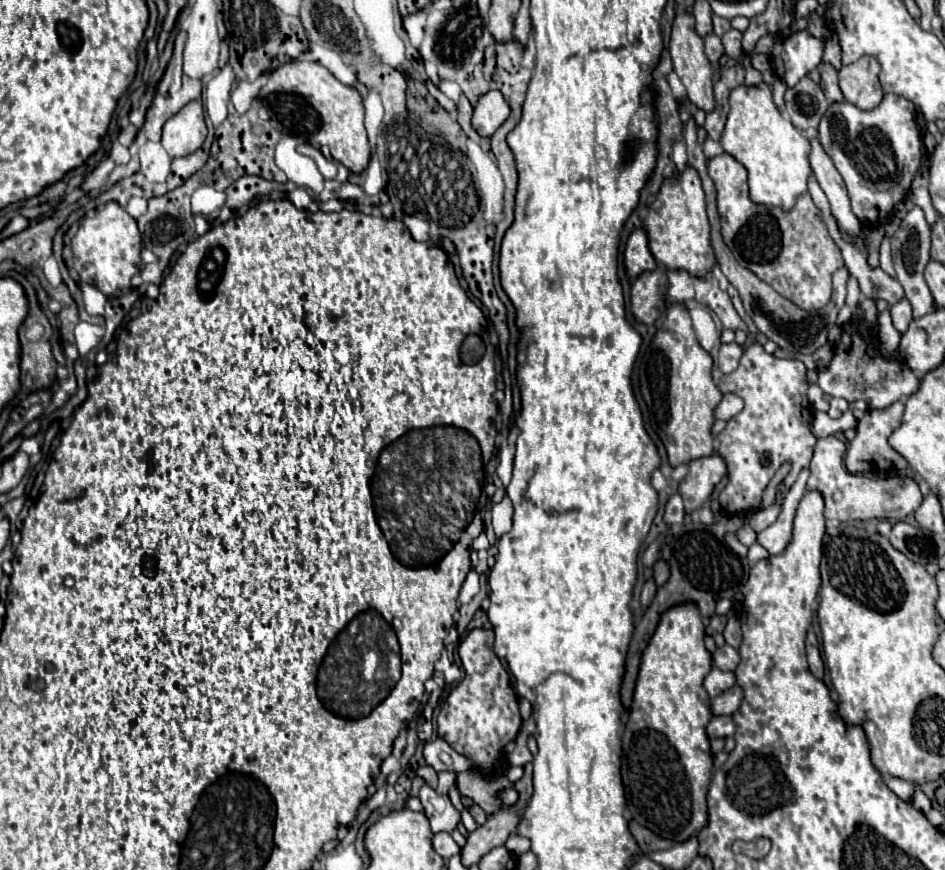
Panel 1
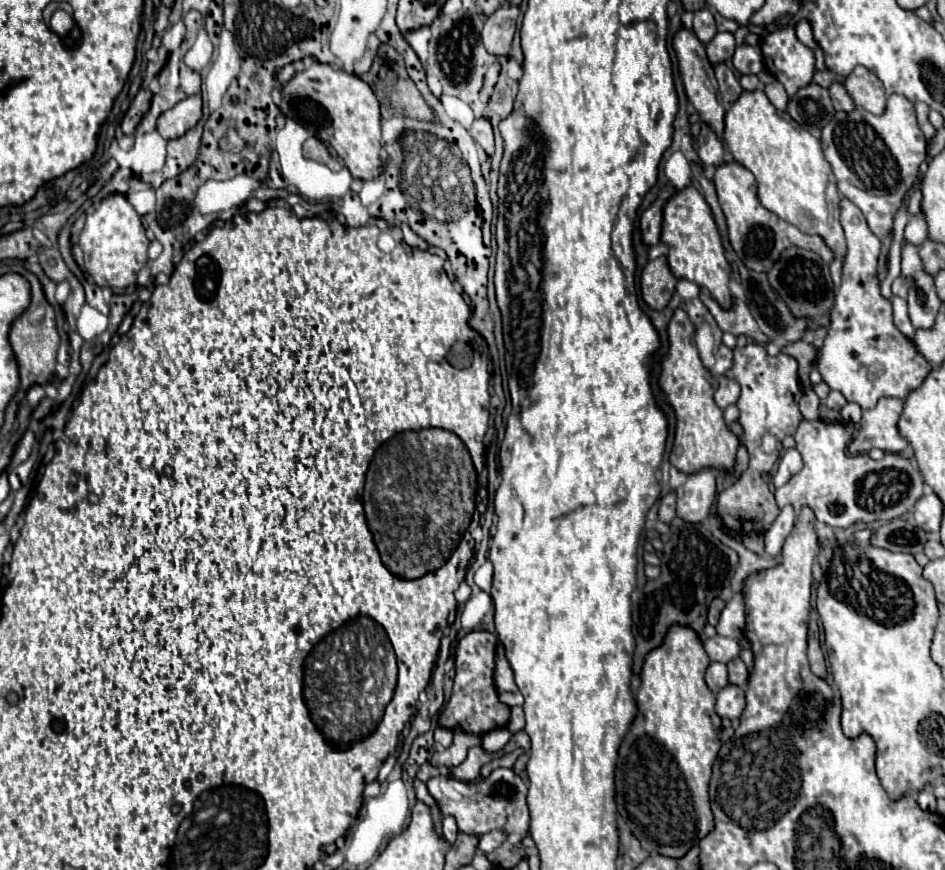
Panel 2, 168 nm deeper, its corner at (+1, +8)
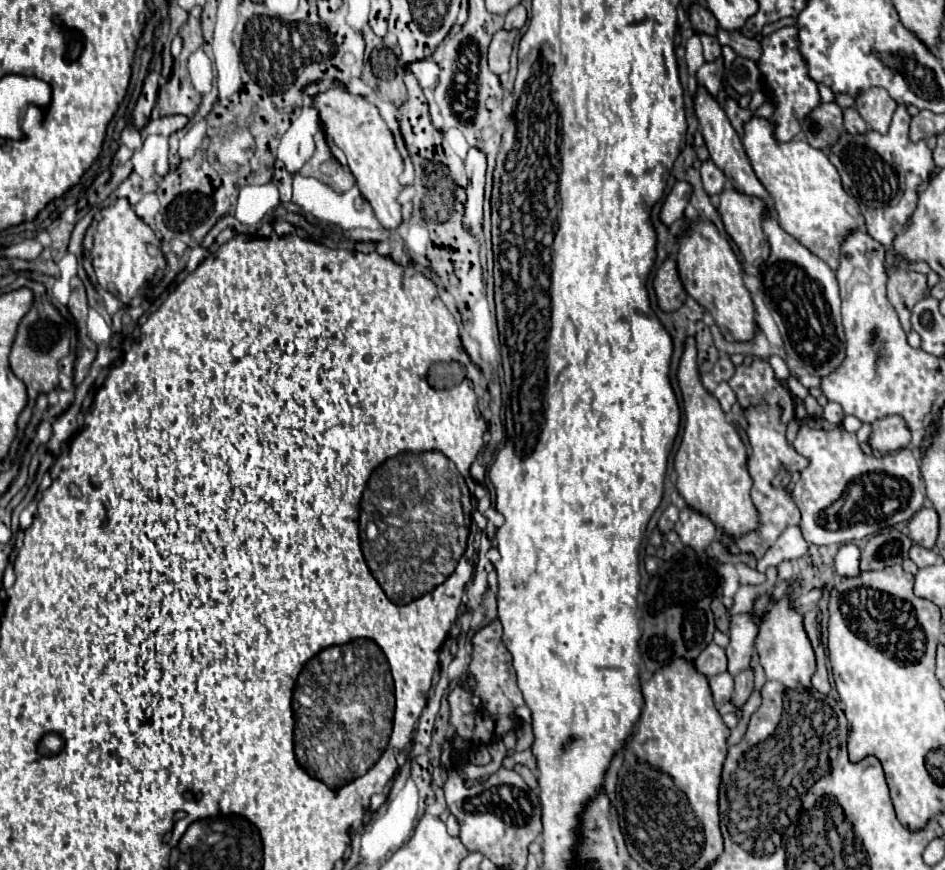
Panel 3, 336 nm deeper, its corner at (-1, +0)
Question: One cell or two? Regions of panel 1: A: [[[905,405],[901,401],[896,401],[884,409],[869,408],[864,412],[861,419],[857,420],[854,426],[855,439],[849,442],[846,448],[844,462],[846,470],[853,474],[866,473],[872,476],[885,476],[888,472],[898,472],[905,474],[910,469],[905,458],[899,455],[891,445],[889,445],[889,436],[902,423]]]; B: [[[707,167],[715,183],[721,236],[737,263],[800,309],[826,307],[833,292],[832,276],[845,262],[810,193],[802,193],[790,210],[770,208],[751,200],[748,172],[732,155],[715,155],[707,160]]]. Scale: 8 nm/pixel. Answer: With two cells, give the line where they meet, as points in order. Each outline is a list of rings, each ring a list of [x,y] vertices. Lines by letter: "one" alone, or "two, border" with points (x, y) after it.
A: one
B: one

